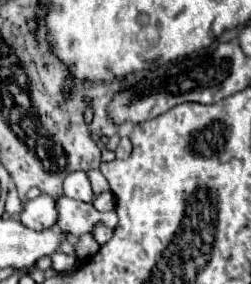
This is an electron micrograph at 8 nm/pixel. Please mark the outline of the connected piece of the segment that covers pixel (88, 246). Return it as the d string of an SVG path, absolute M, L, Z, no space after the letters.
M86 233L86 235L82 235L80 239L78 239L78 243L76 243L76 257L82 261L82 259L88 259L88 257L92 257L96 251L100 249L100 245L94 241L94 237L90 235L90 233Z

